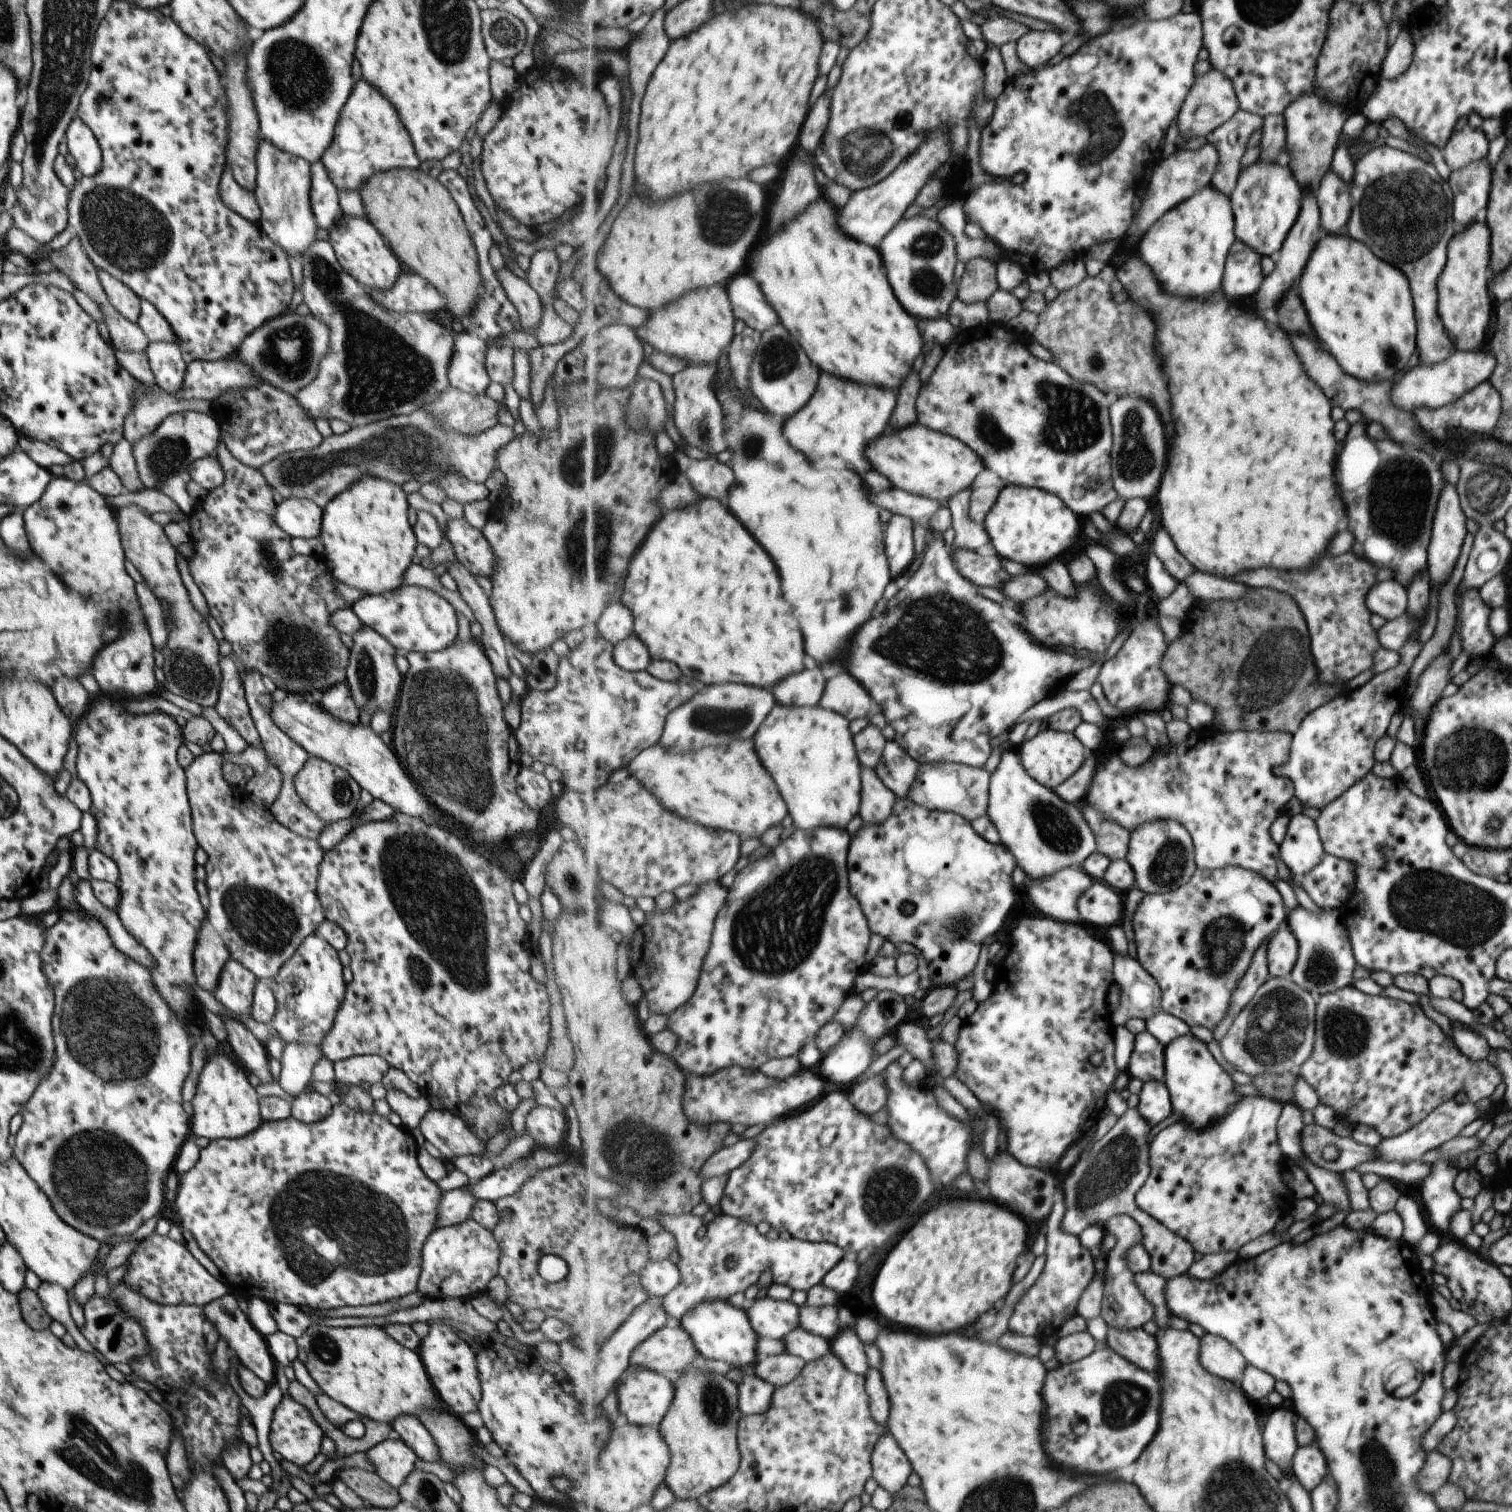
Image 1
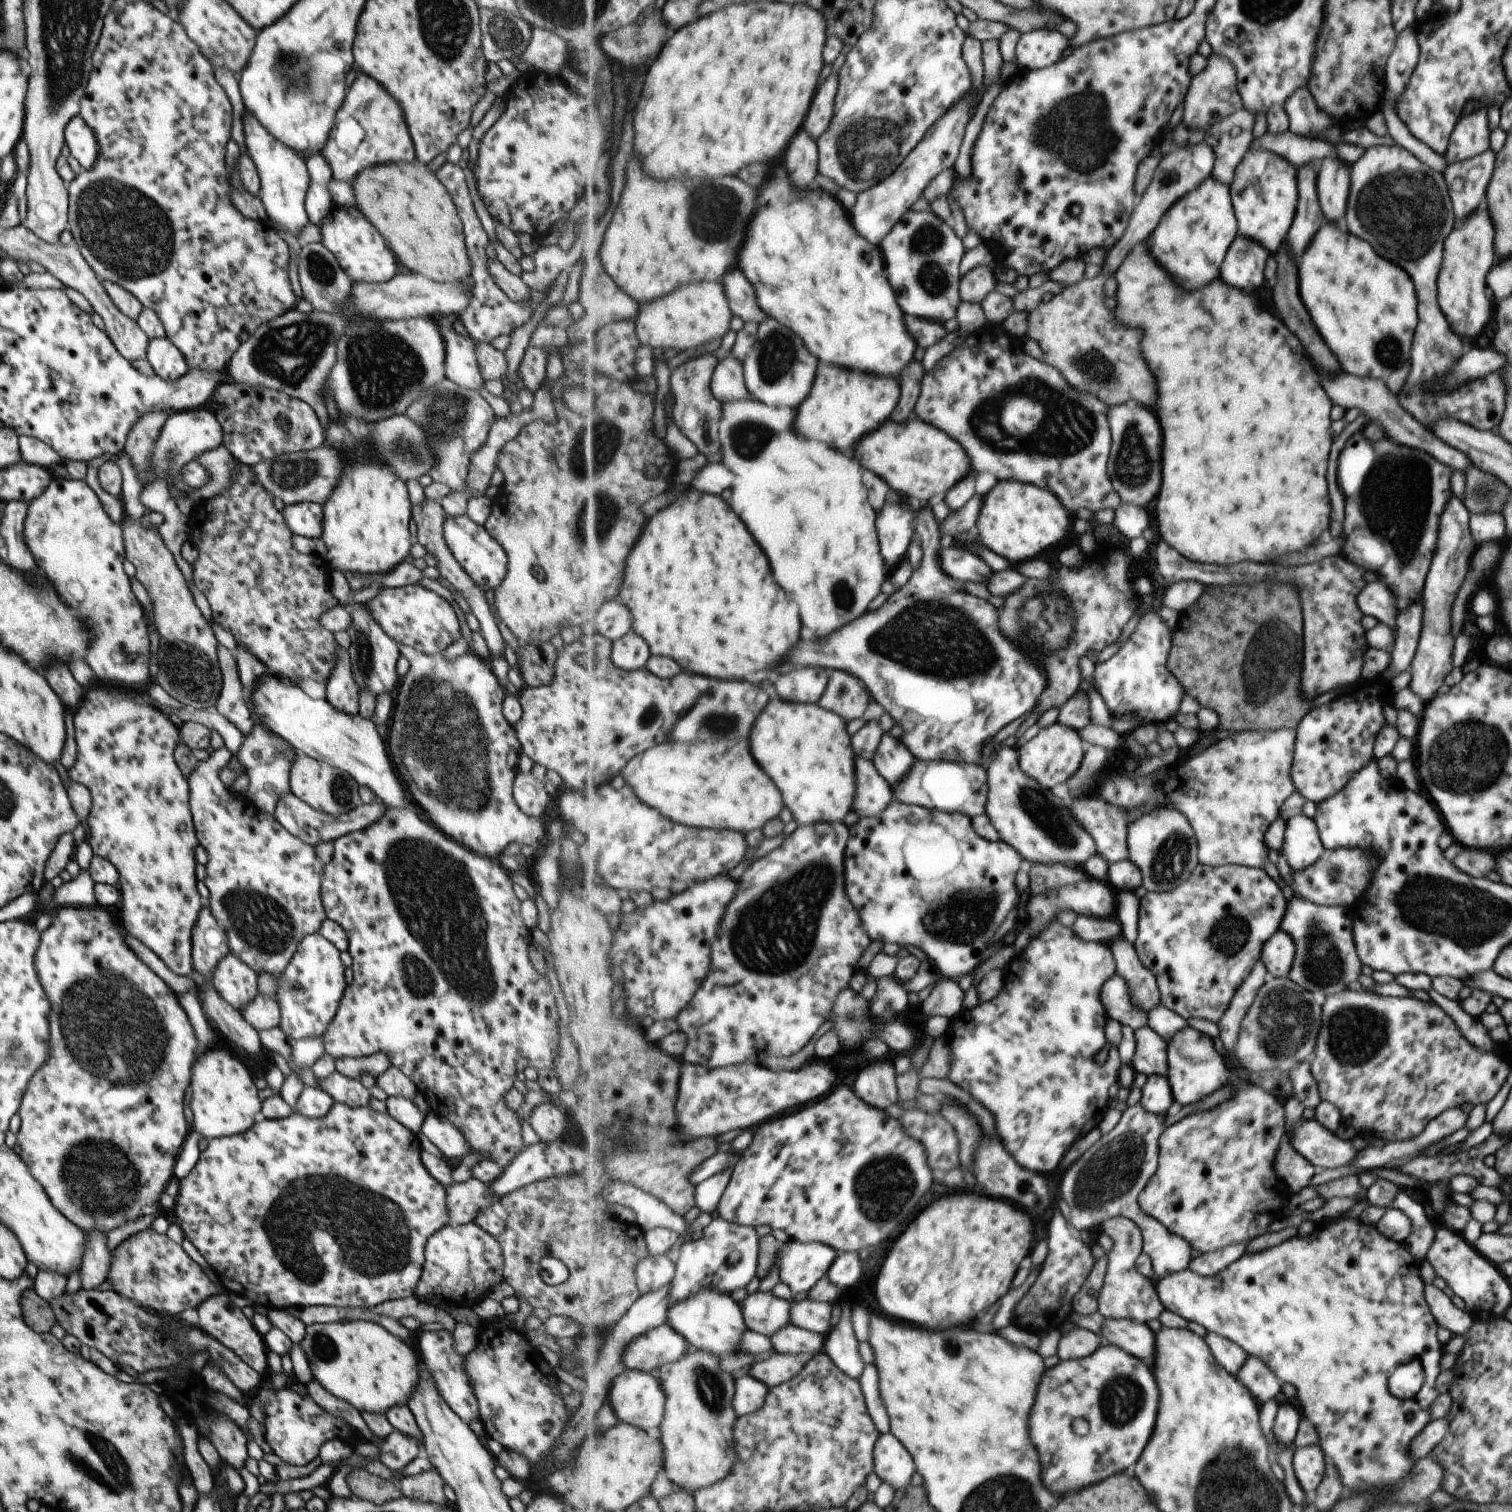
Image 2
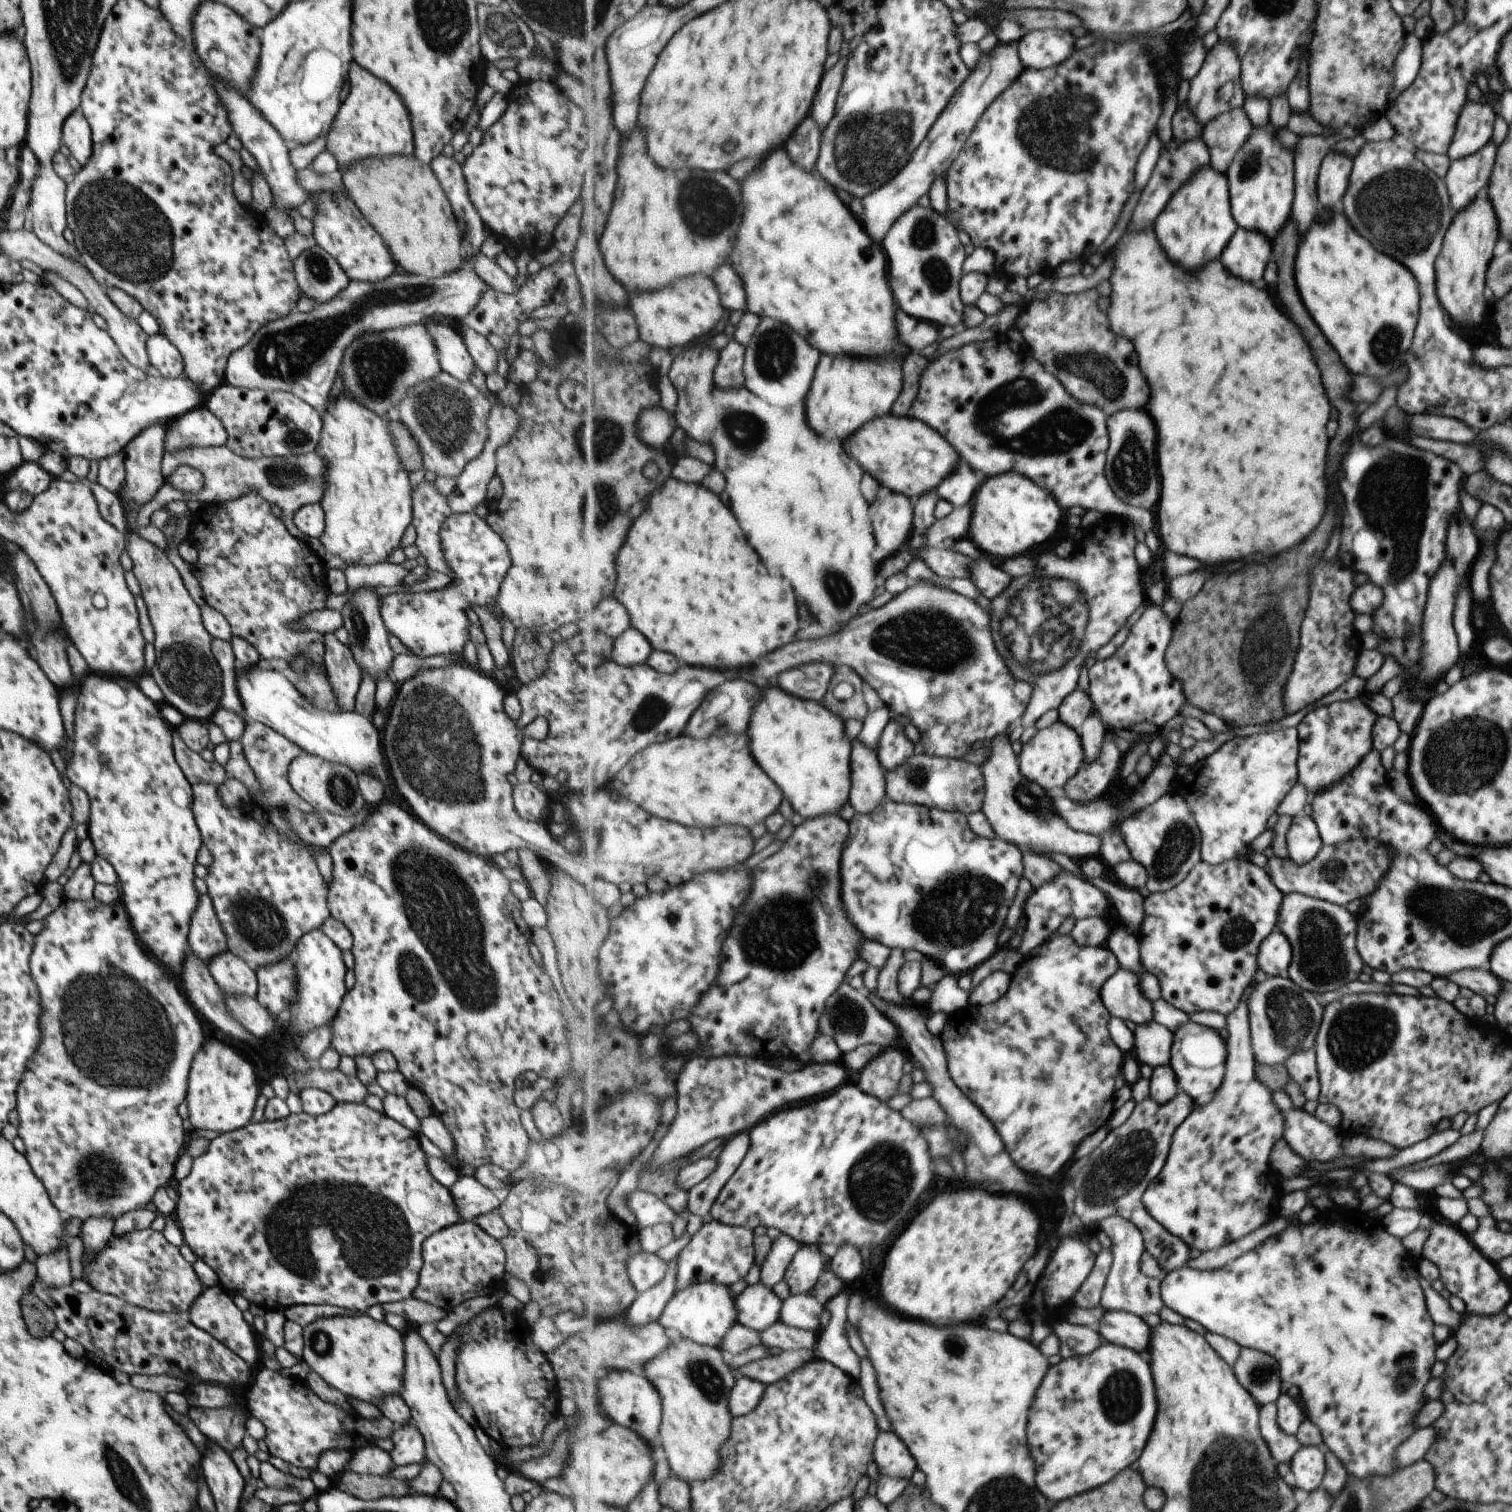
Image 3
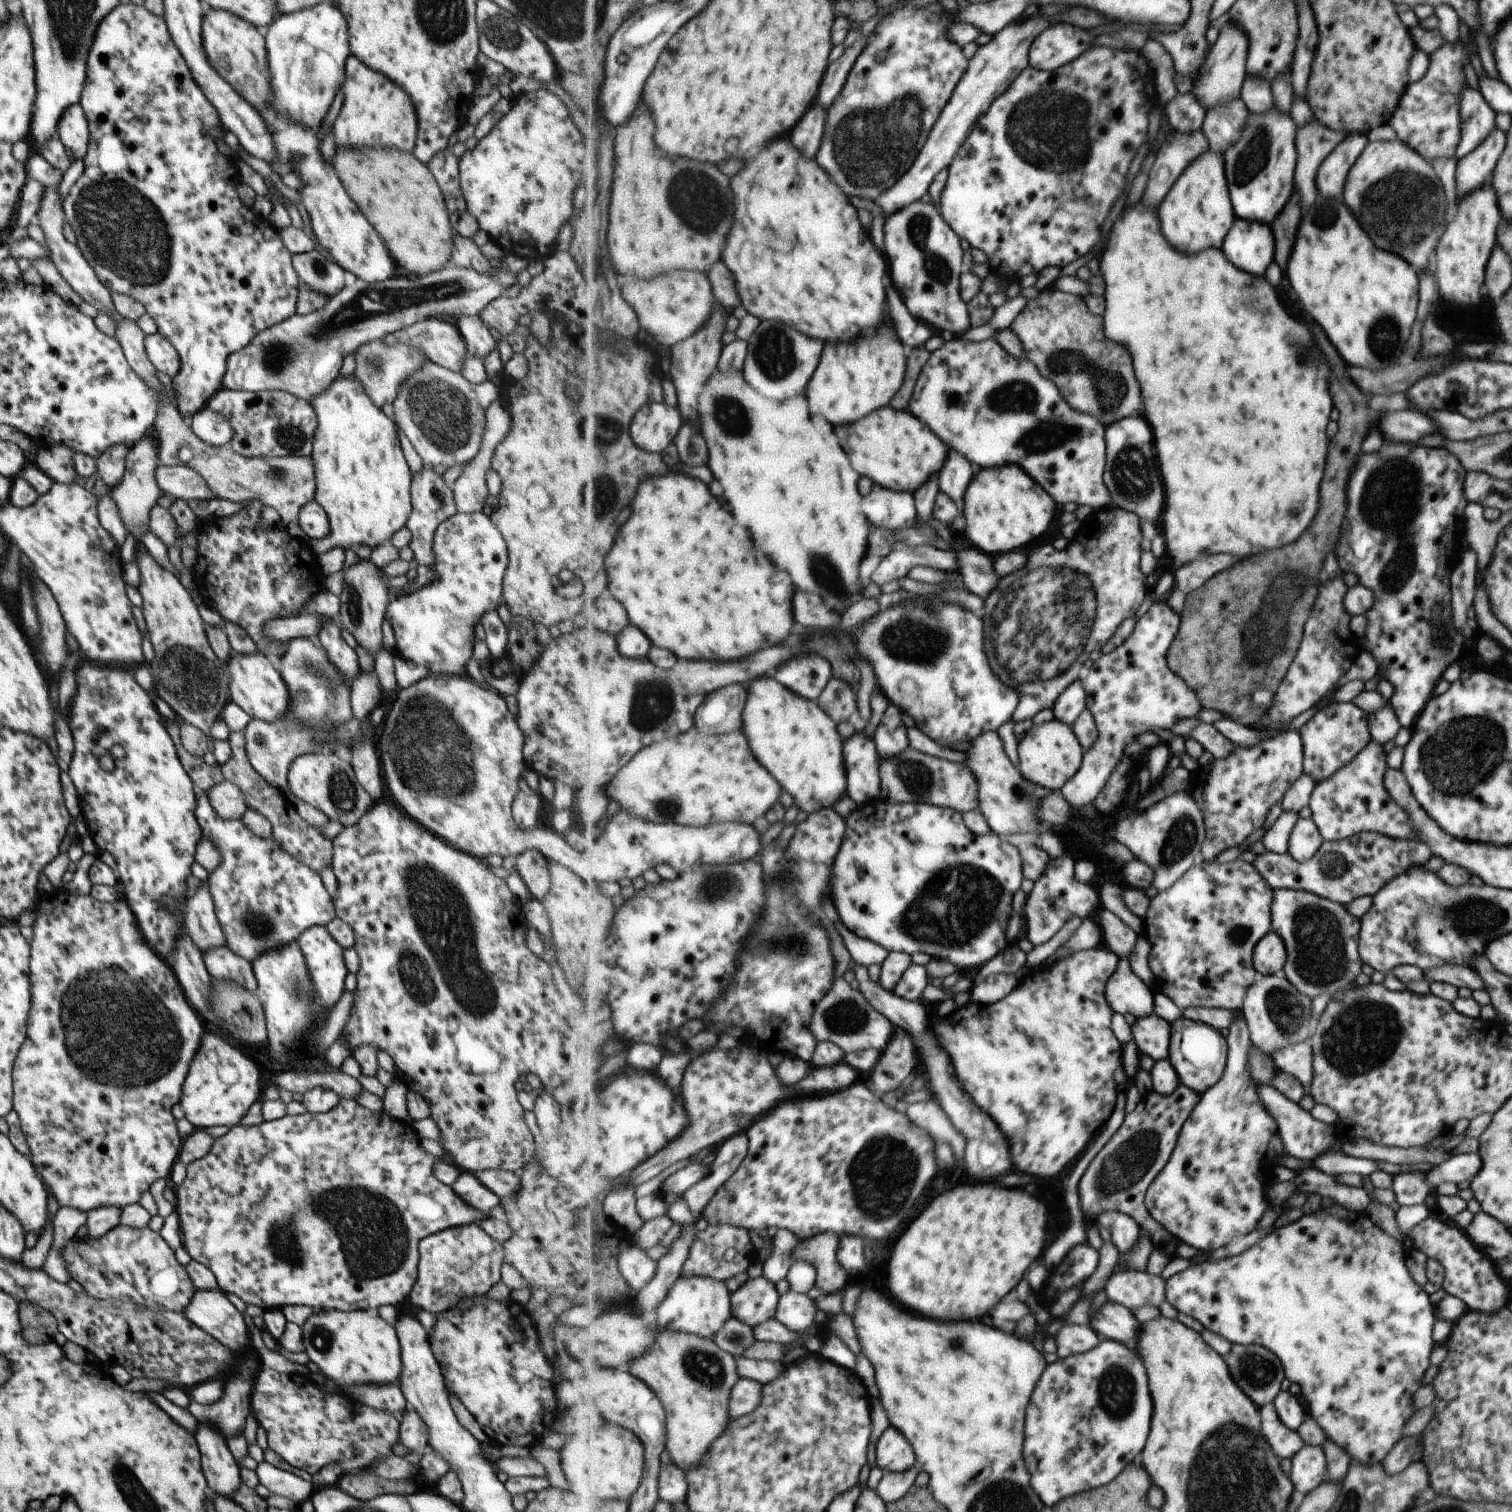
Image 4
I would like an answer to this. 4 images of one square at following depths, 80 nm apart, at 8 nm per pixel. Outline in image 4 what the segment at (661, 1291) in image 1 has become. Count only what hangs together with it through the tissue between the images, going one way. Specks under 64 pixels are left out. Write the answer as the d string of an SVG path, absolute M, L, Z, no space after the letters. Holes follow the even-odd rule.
M630 1246L620 1252L618 1265L623 1278L638 1294L653 1280L657 1272L658 1261L651 1260L639 1246Z

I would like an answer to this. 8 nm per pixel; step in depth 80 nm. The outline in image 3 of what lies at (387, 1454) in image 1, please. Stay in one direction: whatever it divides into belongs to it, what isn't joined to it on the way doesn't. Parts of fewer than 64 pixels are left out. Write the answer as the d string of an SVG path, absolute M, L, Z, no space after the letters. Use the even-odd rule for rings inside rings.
M411 1418L393 1430L390 1440L393 1443L393 1450L388 1454L397 1467L411 1465L415 1460L423 1459L424 1440Z

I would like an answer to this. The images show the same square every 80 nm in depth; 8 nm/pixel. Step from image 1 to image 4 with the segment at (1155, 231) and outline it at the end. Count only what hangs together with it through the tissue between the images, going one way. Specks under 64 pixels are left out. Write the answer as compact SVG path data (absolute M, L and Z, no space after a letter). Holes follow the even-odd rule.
M1209 150L1191 162L1161 204L1165 236L1173 246L1181 246L1181 250L1193 254L1210 248L1221 249L1228 231L1236 224L1236 217L1224 155L1217 151Z

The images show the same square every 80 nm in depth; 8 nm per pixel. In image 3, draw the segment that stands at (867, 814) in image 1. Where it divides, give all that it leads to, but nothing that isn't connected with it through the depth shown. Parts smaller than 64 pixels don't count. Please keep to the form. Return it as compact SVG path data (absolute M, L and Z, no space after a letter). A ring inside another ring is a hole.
M859 739L852 742L852 792L850 803L859 814L871 814L879 809L886 800L886 773L878 757L878 749L867 746Z

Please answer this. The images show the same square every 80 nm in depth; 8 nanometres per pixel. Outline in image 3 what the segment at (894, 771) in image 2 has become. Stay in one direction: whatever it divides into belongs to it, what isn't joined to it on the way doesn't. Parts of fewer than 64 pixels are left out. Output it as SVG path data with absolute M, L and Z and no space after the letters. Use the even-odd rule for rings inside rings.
M894 719L885 727L877 749L881 764L887 772L899 769L918 751L916 744L905 736L905 728Z

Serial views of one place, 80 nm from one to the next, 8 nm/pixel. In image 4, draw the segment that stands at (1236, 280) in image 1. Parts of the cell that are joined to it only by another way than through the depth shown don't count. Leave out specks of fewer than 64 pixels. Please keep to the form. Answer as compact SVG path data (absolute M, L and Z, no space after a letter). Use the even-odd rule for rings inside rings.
M1236 217L1222 249L1241 270L1262 275L1275 258L1275 238L1267 224Z

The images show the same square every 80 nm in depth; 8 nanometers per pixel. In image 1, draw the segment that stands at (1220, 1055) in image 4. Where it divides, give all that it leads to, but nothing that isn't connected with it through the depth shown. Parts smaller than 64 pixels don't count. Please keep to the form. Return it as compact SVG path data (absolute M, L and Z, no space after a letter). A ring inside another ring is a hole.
M1181 1036L1175 1042L1166 1046L1165 1052L1165 1082L1170 1090L1175 1112L1180 1120L1193 1125L1194 1129L1206 1129L1216 1125L1223 1117L1235 1109L1240 1101L1235 1094L1235 1080L1227 1070L1215 1060L1207 1043L1193 1036Z

